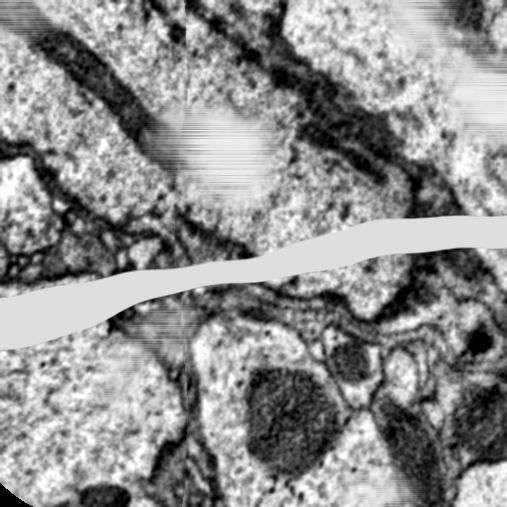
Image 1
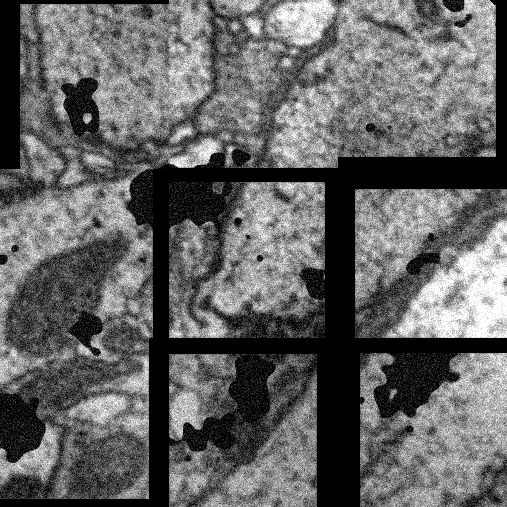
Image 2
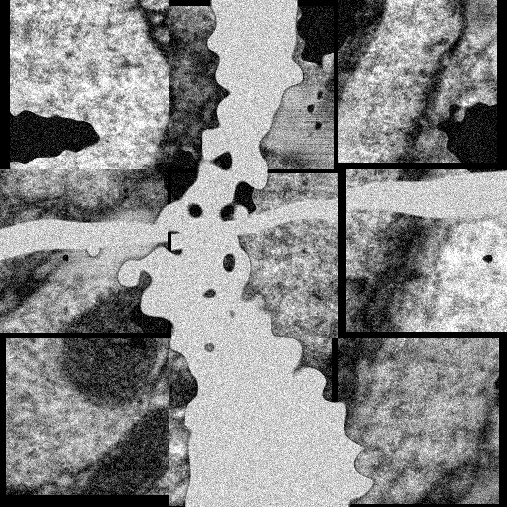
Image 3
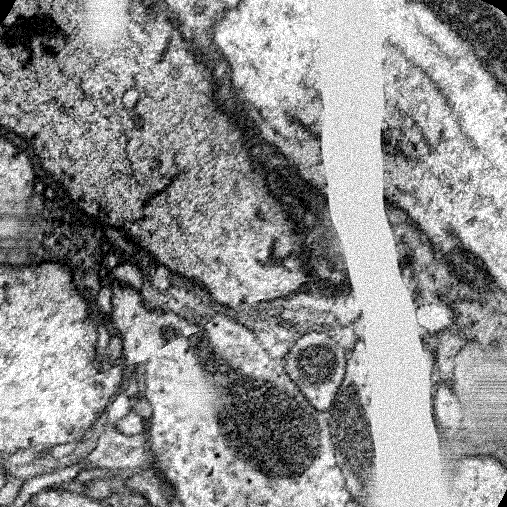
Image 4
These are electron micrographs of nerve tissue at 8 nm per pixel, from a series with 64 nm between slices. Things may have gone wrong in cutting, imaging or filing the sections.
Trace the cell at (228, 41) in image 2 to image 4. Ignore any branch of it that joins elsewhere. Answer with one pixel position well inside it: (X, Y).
(16, 256)

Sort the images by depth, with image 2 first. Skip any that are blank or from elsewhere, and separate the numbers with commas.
2, 4, 3, 1

